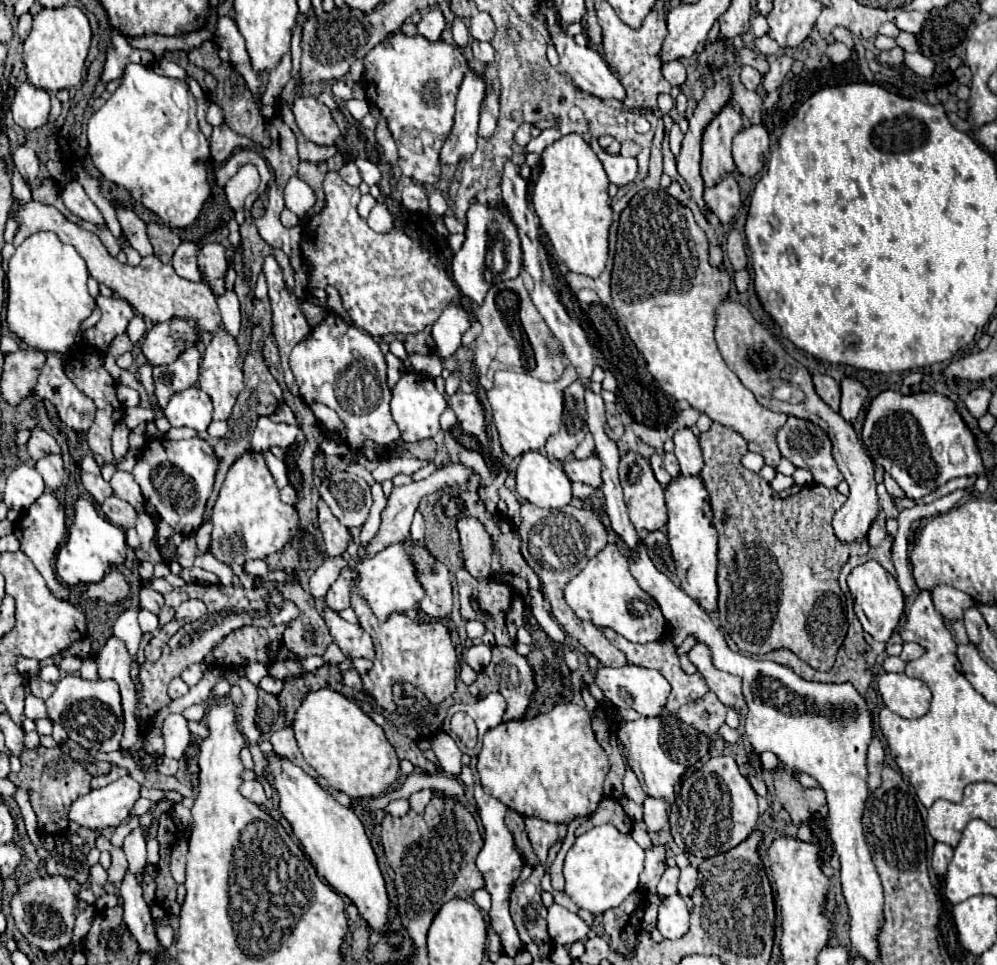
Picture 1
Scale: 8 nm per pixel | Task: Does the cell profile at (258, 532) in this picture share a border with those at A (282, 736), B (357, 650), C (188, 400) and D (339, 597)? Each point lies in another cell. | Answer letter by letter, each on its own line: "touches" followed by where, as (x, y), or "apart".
A: apart
B: apart
C: apart
D: apart

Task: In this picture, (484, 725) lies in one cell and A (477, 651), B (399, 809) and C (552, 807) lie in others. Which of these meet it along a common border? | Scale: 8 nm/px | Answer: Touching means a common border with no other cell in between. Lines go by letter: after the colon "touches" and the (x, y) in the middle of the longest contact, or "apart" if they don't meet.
A: apart
B: apart
C: touches (484, 736)

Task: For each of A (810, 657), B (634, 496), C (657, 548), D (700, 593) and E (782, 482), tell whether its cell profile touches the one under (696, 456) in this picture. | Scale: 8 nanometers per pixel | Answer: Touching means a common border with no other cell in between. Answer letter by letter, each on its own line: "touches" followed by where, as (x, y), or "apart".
A: touches (702, 455)
B: apart
C: apart
D: touches (689, 476)
E: apart

